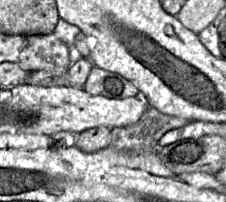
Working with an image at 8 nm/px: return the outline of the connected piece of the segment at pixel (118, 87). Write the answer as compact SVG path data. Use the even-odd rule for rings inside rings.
M94 65L83 90L92 96L119 100L140 95L139 89L123 76Z

